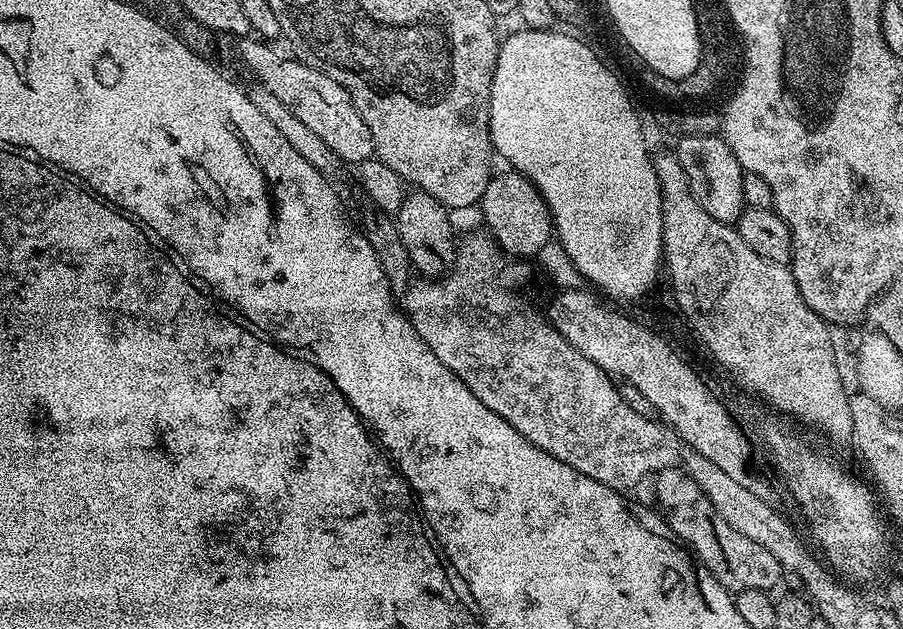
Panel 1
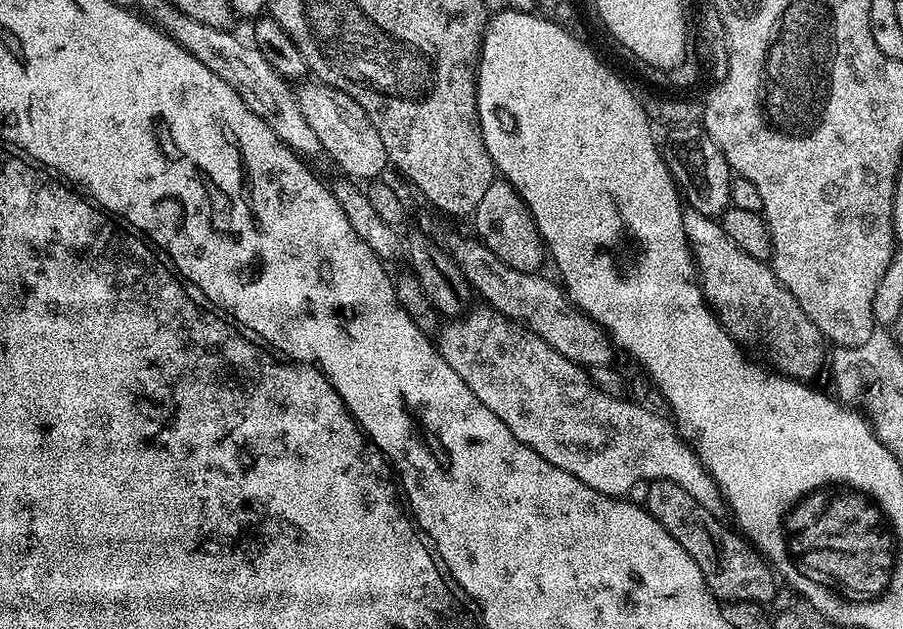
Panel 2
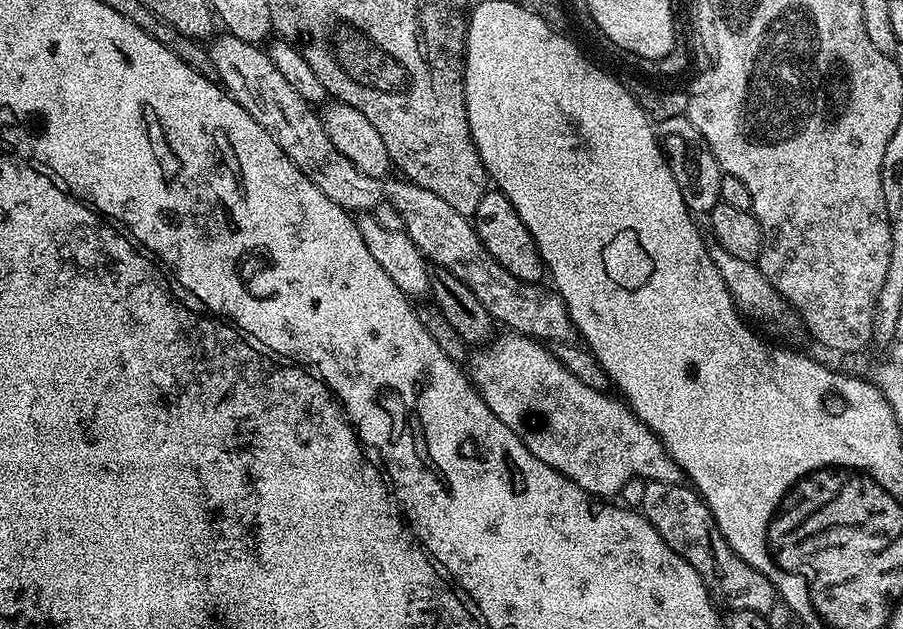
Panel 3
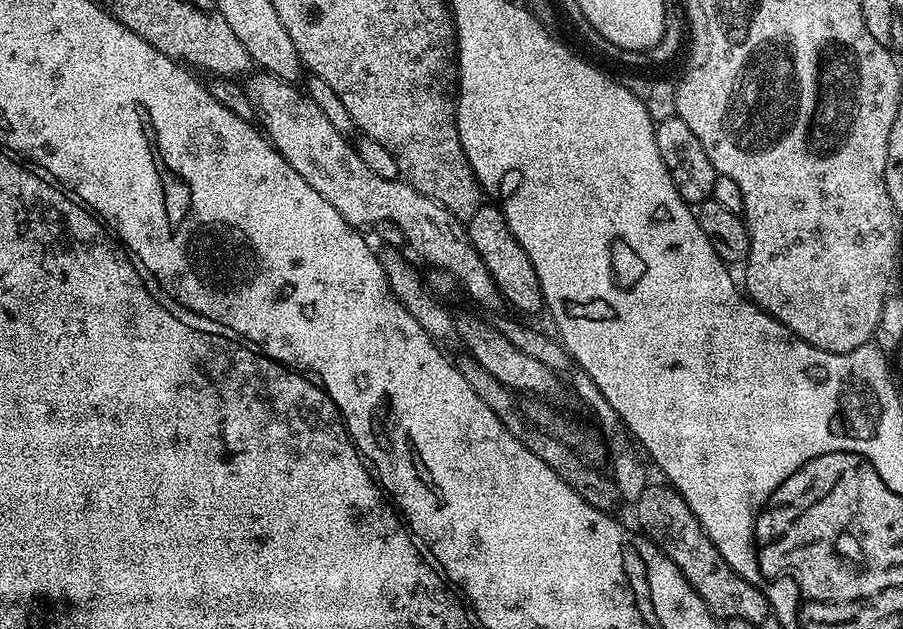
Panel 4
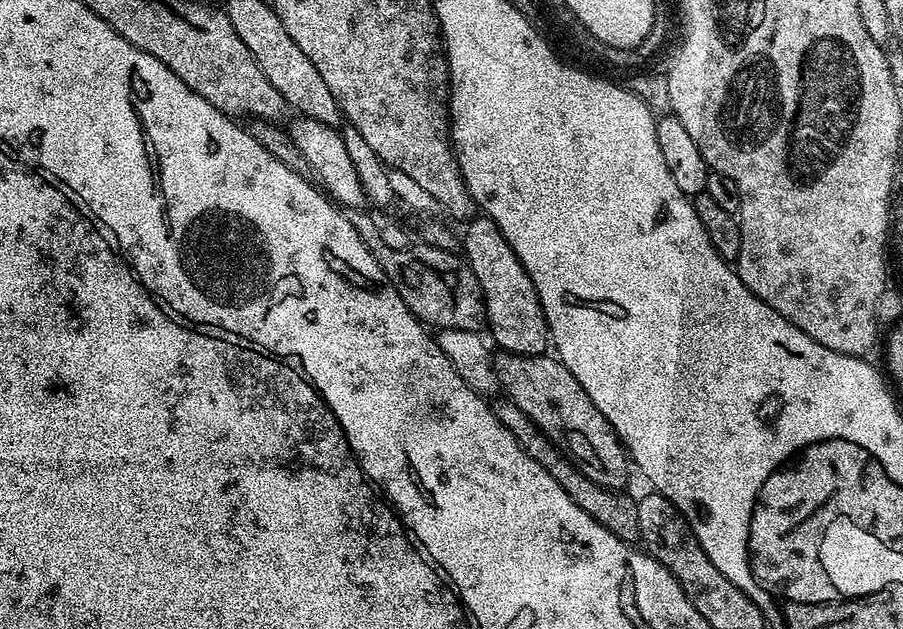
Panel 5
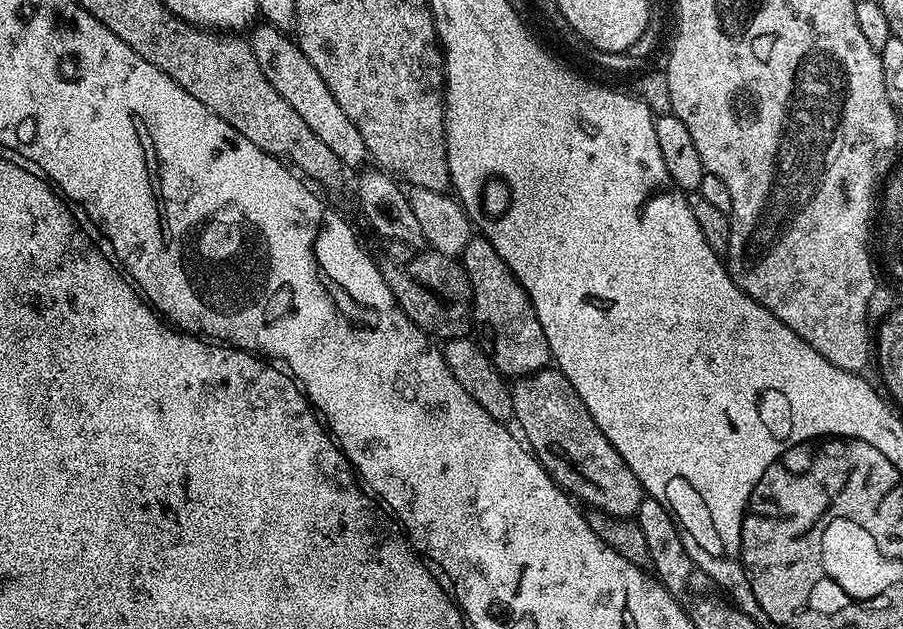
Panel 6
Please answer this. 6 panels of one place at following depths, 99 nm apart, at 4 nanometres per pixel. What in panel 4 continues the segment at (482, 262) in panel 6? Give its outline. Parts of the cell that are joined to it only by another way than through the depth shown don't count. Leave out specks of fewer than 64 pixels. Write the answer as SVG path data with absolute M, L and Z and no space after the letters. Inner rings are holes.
M481 203L480 209L466 221L466 227L470 242L474 242L474 250L478 250L482 262L486 262L486 268L496 279L501 297L507 303L509 300L520 312L541 311L544 308L544 295L538 282L538 274L534 274L534 266L530 258L526 258L526 250L518 246L518 238L514 238L514 234L510 232L502 210L495 203Z

